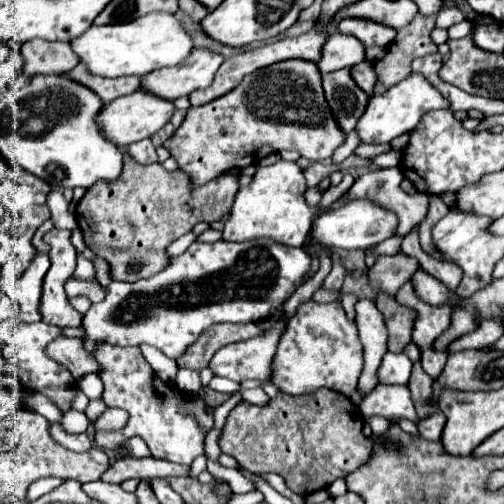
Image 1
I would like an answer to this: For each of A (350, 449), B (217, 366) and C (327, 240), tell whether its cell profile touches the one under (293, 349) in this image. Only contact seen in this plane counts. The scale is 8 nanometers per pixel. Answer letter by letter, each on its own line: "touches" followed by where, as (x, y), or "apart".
A: touches (313, 391)
B: touches (275, 350)
C: apart

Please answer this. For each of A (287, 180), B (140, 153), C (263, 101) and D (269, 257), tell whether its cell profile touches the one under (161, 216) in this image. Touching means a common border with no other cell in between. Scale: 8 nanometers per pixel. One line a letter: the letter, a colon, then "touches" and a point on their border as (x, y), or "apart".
A: touches (233, 201)
B: touches (139, 162)
C: touches (203, 182)
D: touches (142, 278)

